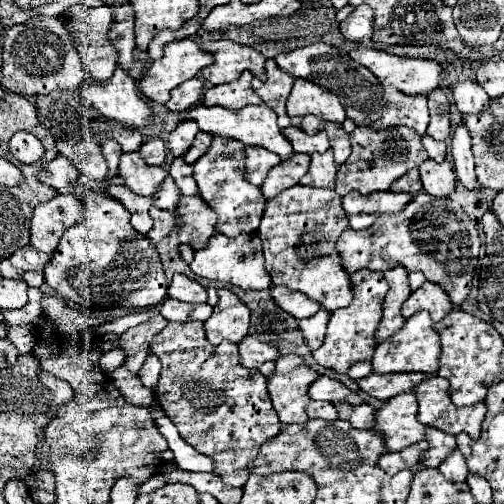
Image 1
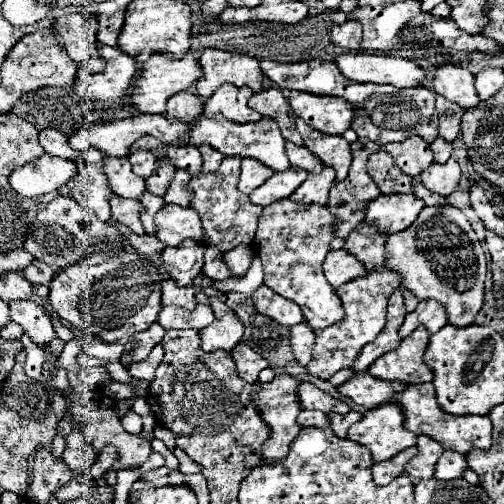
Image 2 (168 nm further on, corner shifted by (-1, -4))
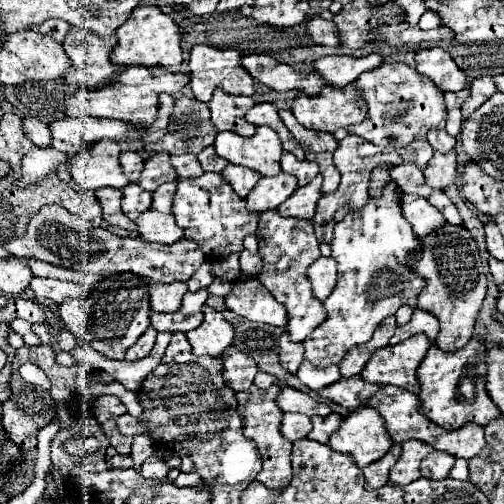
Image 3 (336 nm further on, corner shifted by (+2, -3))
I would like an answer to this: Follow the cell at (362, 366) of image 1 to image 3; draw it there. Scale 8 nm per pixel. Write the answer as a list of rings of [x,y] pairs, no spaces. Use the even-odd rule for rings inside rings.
[[[302,362],[296,376],[300,378],[300,382],[304,386],[308,386],[310,390],[320,390],[328,384],[332,384],[334,380],[340,380],[340,372],[338,366],[326,366],[326,368],[316,368],[310,362]]]

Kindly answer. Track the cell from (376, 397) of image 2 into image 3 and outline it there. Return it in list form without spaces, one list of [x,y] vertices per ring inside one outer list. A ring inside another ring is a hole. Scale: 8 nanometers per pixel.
[[[352,376],[352,378],[340,378],[338,382],[318,390],[320,398],[328,398],[344,408],[356,410],[360,406],[364,406],[364,402],[368,402],[368,398],[372,398],[372,394],[376,394],[380,386],[364,382],[360,376]]]

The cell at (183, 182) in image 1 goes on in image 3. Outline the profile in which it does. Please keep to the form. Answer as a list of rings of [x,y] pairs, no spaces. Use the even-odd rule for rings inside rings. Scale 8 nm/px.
[[[168,182],[164,186],[160,186],[154,194],[152,194],[152,210],[156,212],[170,212],[172,210],[172,196],[176,190],[176,182]]]

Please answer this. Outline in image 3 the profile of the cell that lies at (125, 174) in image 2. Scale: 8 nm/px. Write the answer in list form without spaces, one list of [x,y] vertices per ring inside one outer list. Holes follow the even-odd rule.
[[[98,140],[96,144],[80,146],[80,150],[68,158],[72,178],[86,190],[98,190],[104,186],[124,188],[128,180],[120,170],[120,146],[112,140]]]

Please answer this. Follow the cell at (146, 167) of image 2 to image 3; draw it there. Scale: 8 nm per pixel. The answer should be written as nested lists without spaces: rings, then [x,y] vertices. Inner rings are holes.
[[[124,152],[124,154],[120,154],[120,166],[130,182],[138,182],[140,172],[144,168],[144,160],[136,152]]]

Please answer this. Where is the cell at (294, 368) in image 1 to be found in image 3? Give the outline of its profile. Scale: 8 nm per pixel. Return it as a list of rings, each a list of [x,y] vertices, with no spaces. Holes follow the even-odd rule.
[[[250,386],[246,392],[236,394],[236,398],[238,398],[236,410],[238,410],[238,416],[242,418],[244,436],[256,444],[258,454],[262,458],[262,470],[256,476],[256,480],[262,482],[270,490],[284,490],[292,480],[292,466],[290,466],[292,444],[280,434],[280,422],[282,422],[284,412],[276,406],[278,392],[280,392],[278,386],[270,386],[268,390],[260,390],[256,386]]]

